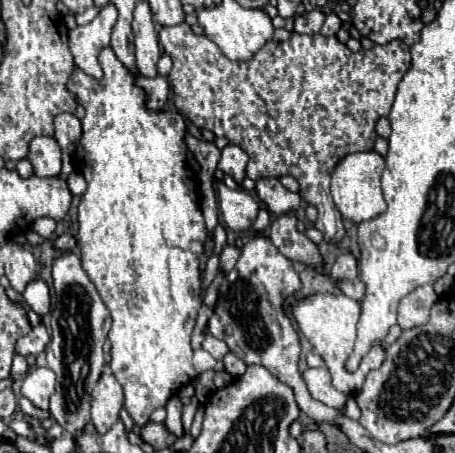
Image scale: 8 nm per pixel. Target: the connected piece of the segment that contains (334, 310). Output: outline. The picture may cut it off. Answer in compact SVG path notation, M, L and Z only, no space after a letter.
M338 293L338 295L312 295L312 297L306 297L304 301L296 303L292 307L292 311L294 311L294 317L298 321L300 331L306 335L306 339L314 345L314 349L326 361L326 367L330 369L334 387L338 391L342 391L344 395L348 395L348 397L356 395L356 391L362 387L362 381L366 379L366 373L378 369L378 365L382 365L382 361L386 357L384 345L382 345L382 341L378 341L378 343L372 345L370 353L366 353L366 357L360 361L360 365L354 373L350 373L346 369L346 359L350 357L354 341L356 341L356 323L358 323L360 311L362 311L360 303L346 297L344 293Z

